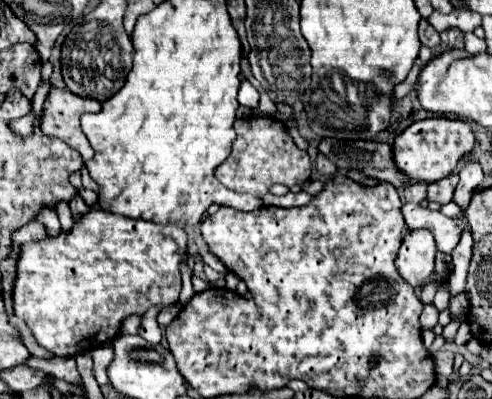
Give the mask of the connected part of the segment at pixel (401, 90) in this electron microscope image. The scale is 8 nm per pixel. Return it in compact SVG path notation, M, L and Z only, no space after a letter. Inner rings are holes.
M414 64L412 69L410 70L407 78L402 83L398 84L392 96L394 101L402 99L406 94L408 94L411 90L415 89L416 84L418 82L418 74L420 72L420 66Z

